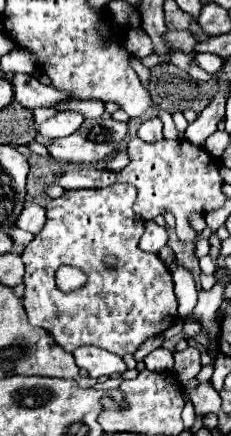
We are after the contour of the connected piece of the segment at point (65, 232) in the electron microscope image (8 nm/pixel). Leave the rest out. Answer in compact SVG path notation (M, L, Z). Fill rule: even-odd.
M115 183L105 189L65 191L61 197L51 199L45 205L45 213L47 213L45 227L33 237L33 241L25 247L21 255L25 263L23 305L29 315L29 323L49 331L53 339L69 353L81 345L95 345L119 357L125 357L127 353L135 353L145 339L153 335L161 335L177 321L177 299L175 299L173 277L169 269L163 265L159 255L145 253L137 247L145 221L133 213L135 197L137 193L129 183ZM107 255L115 255L119 259L115 269L105 267L103 257ZM61 265L75 265L83 269L89 281L73 293L59 291L55 287L55 271Z

